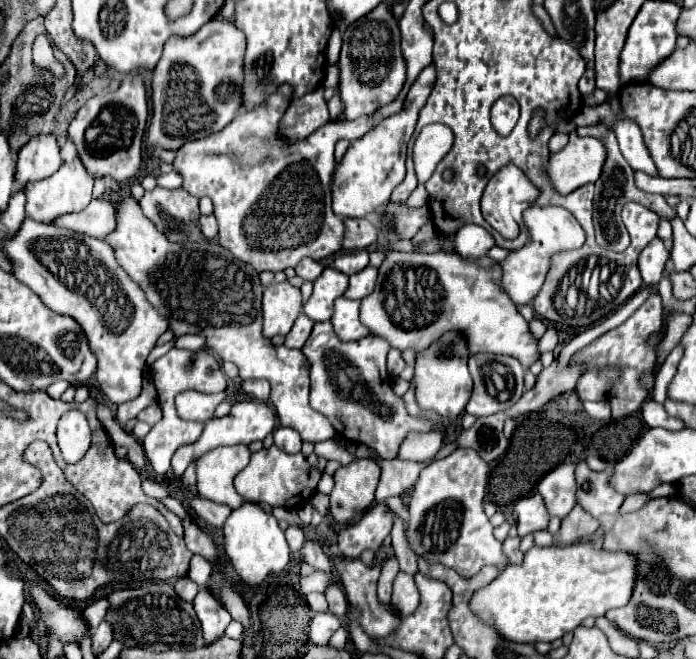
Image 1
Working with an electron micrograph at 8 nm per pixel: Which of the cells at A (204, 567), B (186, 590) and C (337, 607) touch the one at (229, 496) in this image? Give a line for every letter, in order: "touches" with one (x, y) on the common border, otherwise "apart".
A: apart
B: apart
C: apart

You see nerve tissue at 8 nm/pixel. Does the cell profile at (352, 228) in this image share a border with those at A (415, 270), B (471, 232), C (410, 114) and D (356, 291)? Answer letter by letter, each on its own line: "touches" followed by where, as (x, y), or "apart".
A: apart
B: apart
C: touches (357, 218)
D: apart

